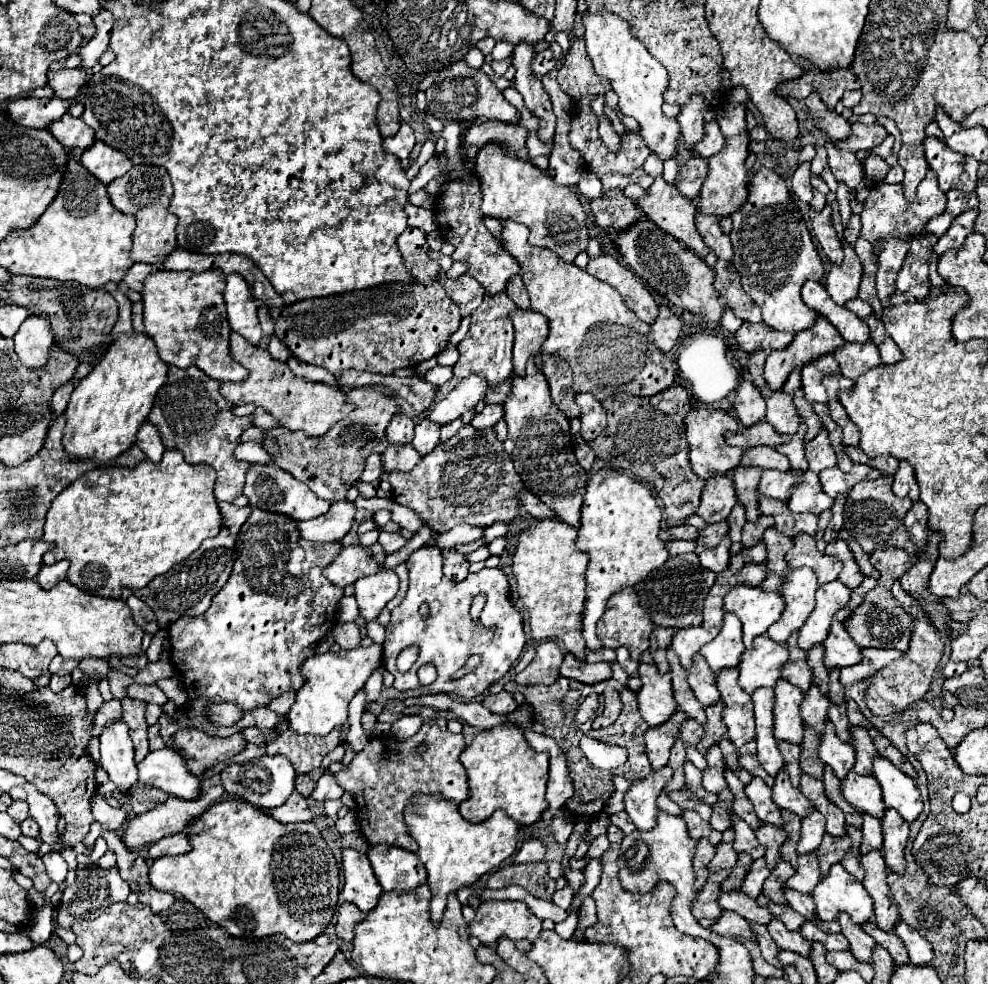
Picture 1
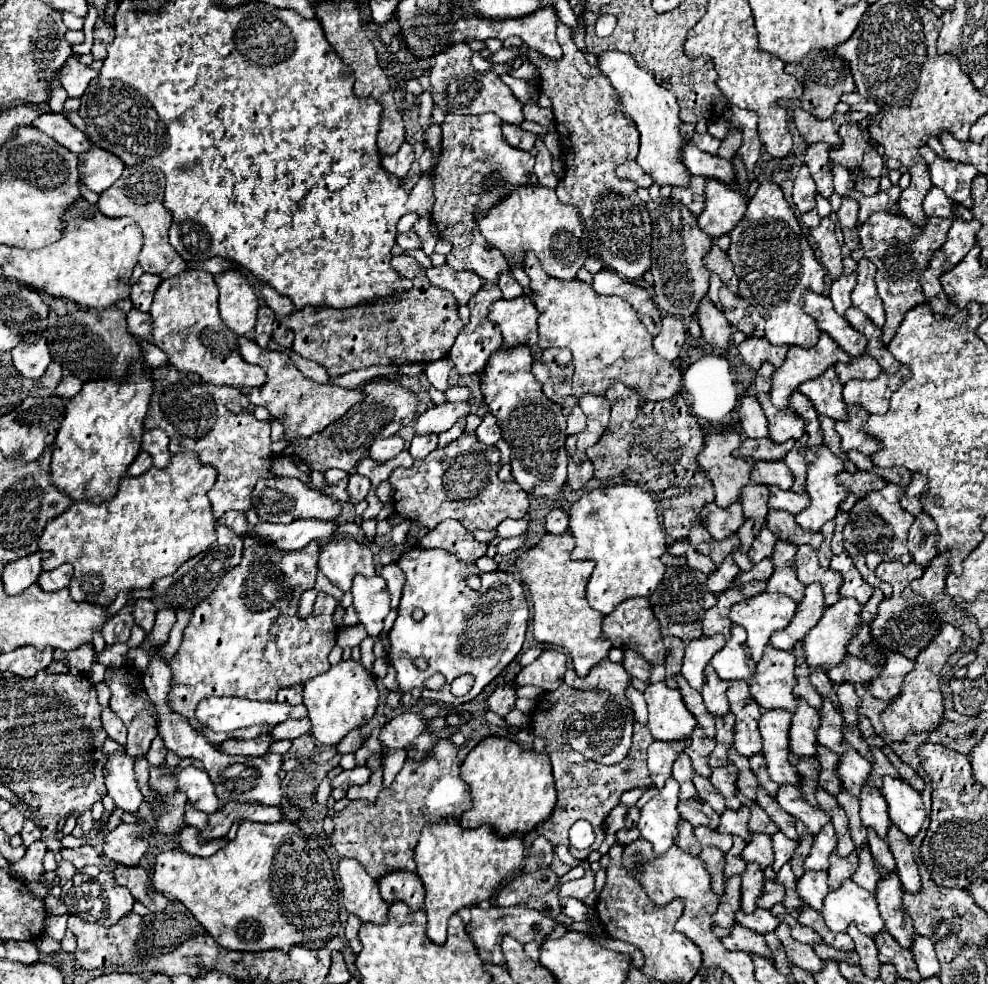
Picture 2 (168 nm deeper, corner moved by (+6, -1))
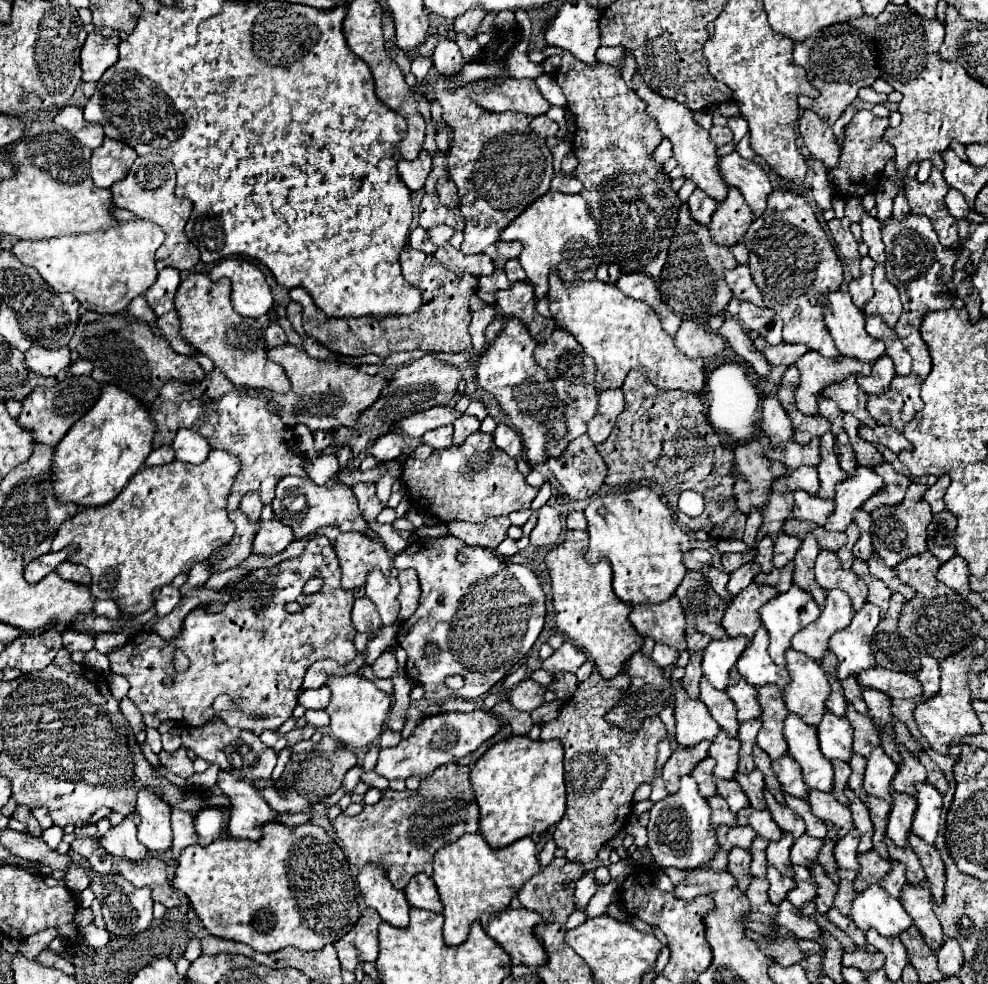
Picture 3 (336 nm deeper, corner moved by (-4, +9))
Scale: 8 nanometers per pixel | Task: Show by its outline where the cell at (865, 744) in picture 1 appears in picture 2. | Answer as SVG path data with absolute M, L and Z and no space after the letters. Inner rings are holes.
M872 748L872 754L876 758L876 762L872 764L872 772L870 772L870 780L868 786L870 788L882 788L882 780L884 776L892 776L892 778L900 778L898 770L890 764L890 760L884 756L884 752L880 748Z

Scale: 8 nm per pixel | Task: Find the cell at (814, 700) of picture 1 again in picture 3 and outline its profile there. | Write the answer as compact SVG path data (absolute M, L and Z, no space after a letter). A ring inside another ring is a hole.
M848 704L848 708L846 708L846 718L850 720L850 724L854 728L854 744L852 744L854 752L868 756L872 752L872 748L880 744L880 738L878 738L878 732L876 732L872 720L866 714L856 712L852 704Z

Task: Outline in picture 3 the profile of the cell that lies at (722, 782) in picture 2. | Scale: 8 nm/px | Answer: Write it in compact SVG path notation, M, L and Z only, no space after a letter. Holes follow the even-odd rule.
M754 768L748 774L736 772L736 782L744 788L744 794L748 796L752 808L766 808L766 802L764 802L764 778L762 778L762 772L758 768Z

